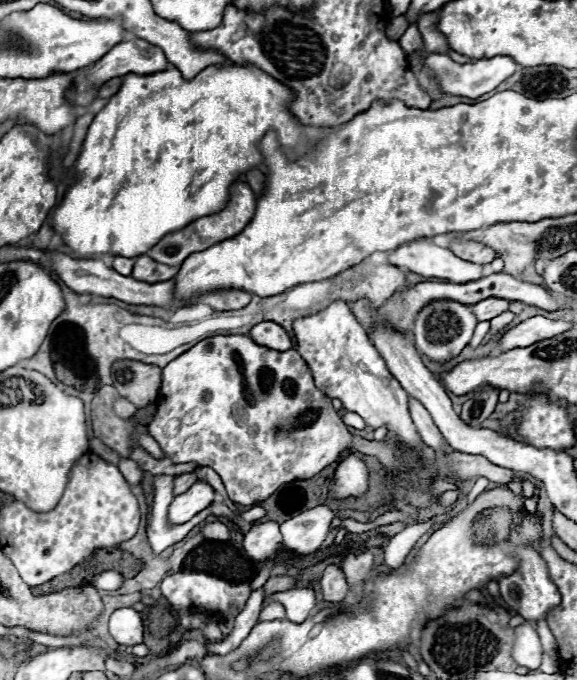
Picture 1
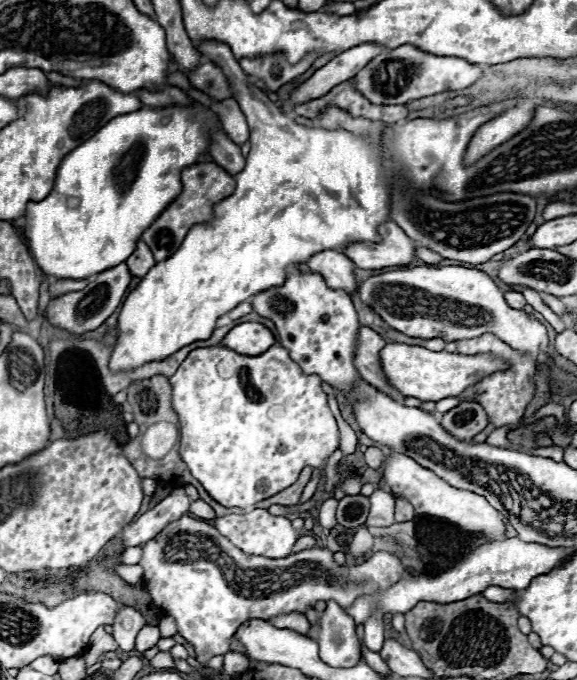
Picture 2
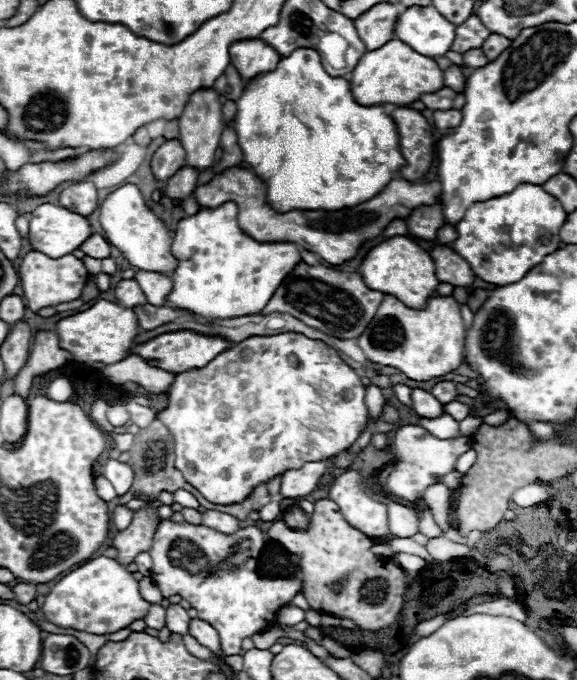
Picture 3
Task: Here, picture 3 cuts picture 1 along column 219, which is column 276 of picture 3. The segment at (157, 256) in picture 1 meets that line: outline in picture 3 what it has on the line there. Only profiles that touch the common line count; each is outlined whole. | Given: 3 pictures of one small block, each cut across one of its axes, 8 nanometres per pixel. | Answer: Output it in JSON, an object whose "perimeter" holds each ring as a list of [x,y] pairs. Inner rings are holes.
{"perimeter":[[[232,166],[222,174],[216,174],[210,182],[194,188],[194,200],[198,208],[214,210],[222,202],[236,202],[238,206],[238,226],[244,234],[256,242],[294,242],[308,252],[318,254],[330,264],[342,264],[350,260],[366,240],[376,238],[394,218],[408,218],[410,212],[420,204],[434,204],[440,192],[440,182],[412,184],[408,180],[392,180],[378,196],[368,202],[362,202],[354,208],[344,208],[336,212],[322,210],[292,210],[286,214],[274,212],[266,202],[266,184],[248,168]]]}

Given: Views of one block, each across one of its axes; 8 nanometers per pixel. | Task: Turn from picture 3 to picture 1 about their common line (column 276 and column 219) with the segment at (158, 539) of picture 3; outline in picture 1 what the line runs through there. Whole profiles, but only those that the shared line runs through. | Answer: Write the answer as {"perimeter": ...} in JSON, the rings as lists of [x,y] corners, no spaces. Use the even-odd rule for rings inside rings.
{"perimeter":[[[176,572],[170,574],[162,580],[162,596],[176,608],[198,608],[198,610],[212,610],[214,614],[226,614],[228,608],[232,604],[244,608],[248,596],[250,596],[250,586],[248,584],[228,584],[220,578],[208,576],[208,574],[200,574],[200,572]]]}

